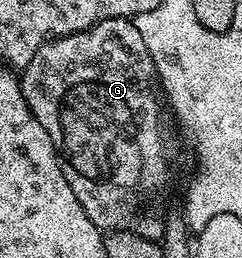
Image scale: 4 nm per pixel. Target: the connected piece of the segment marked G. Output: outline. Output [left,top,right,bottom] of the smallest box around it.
[20,18,168,241]

